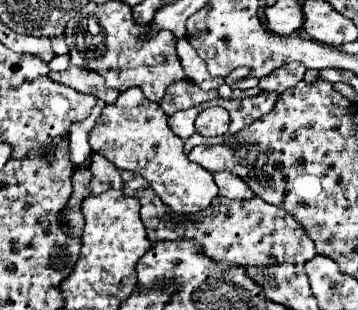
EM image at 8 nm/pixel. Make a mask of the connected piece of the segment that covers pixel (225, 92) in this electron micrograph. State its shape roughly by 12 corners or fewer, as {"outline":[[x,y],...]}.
{"outline":[[227,84],[219,88],[221,98],[245,98],[261,92],[259,86],[233,90]]}

